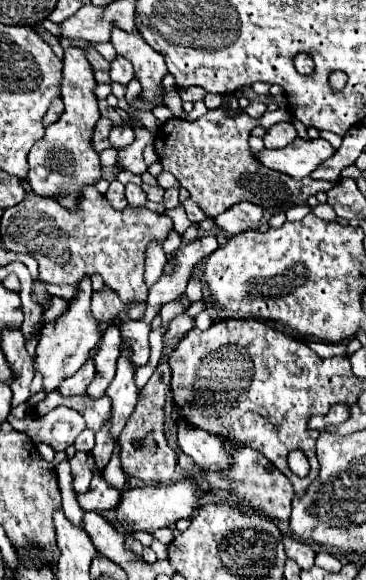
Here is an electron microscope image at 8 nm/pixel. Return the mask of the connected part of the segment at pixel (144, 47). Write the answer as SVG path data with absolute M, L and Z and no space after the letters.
M113 26L111 44L115 46L117 54L125 56L133 64L135 76L141 80L141 86L143 86L141 94L145 96L145 100L155 102L155 106L161 106L165 96L165 90L161 88L161 78L167 74L163 56L155 52L137 30L125 32Z

